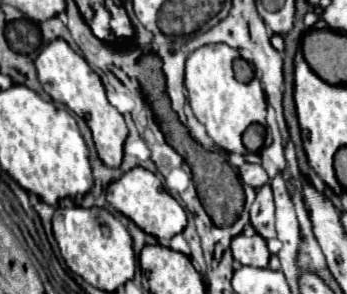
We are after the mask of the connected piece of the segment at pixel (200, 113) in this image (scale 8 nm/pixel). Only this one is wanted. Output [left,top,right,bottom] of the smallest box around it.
[185,43,267,155]

